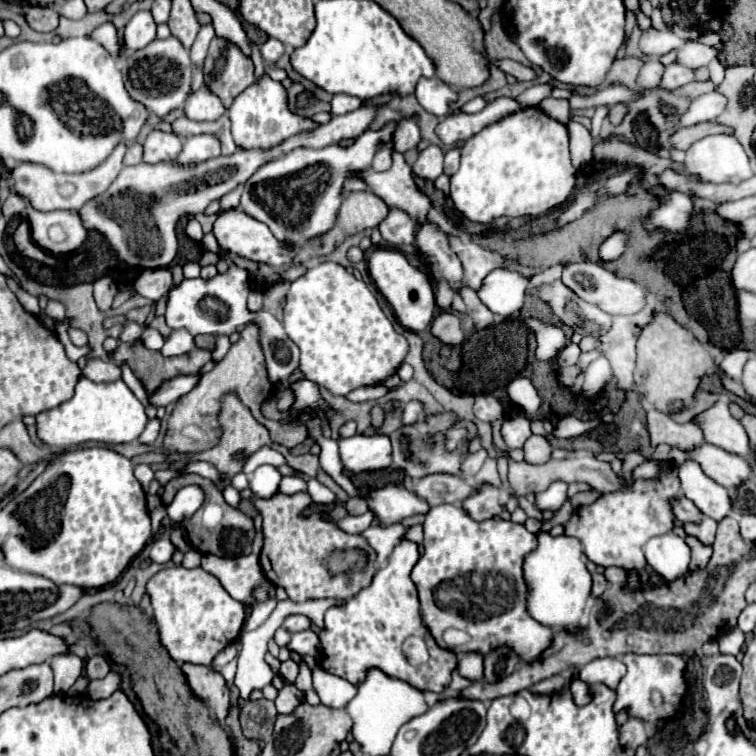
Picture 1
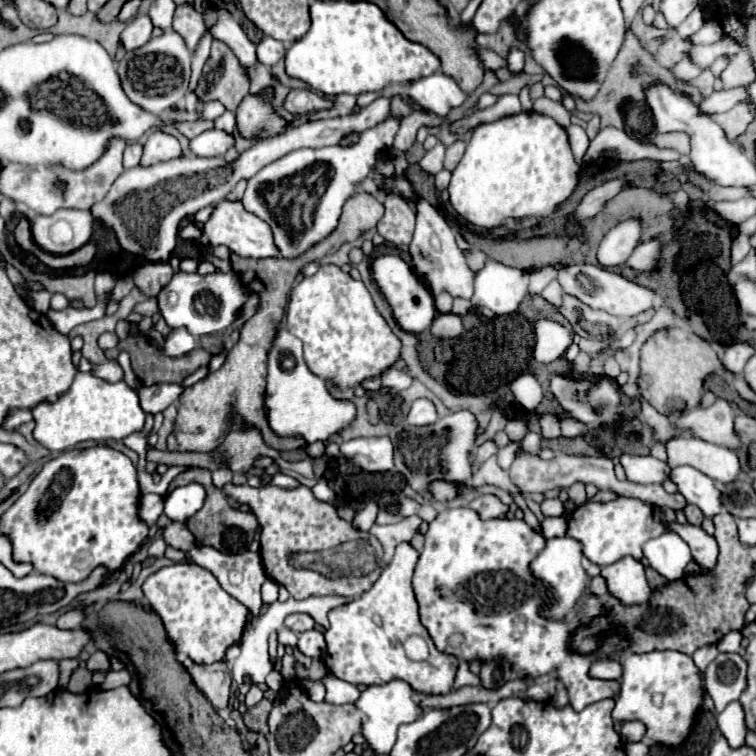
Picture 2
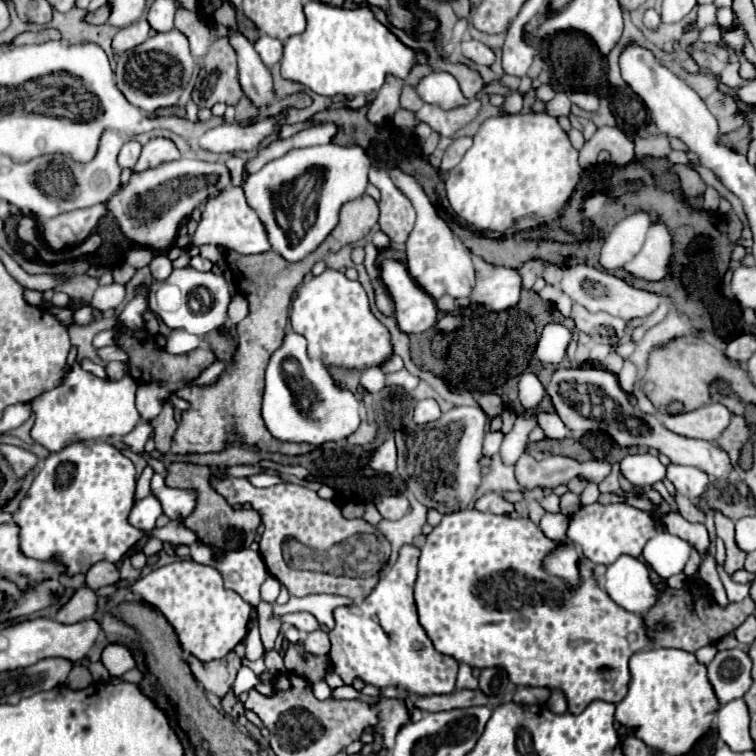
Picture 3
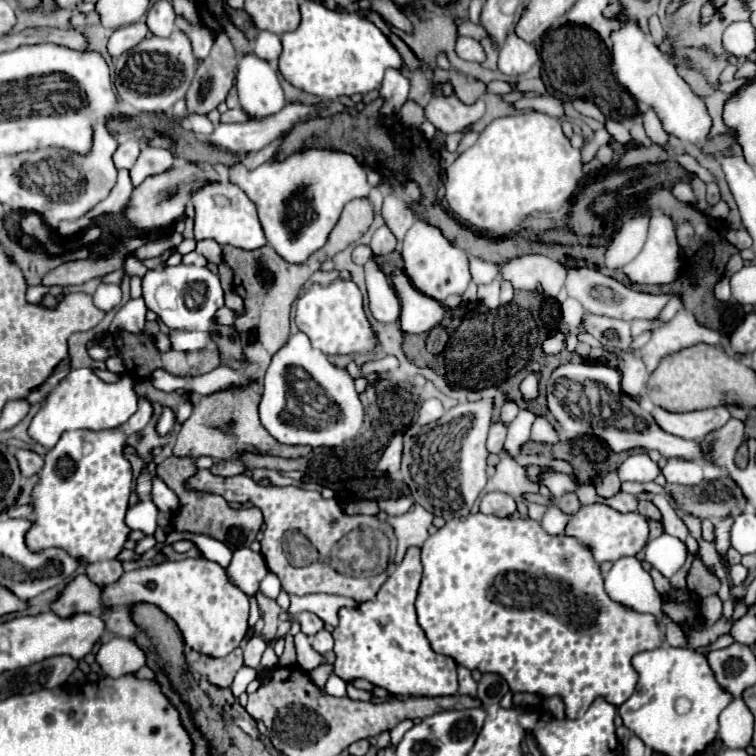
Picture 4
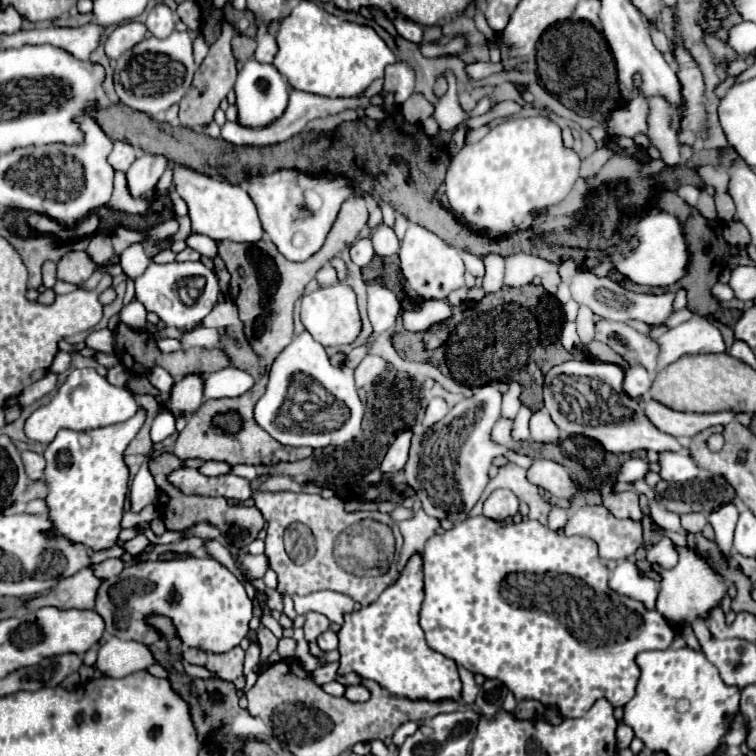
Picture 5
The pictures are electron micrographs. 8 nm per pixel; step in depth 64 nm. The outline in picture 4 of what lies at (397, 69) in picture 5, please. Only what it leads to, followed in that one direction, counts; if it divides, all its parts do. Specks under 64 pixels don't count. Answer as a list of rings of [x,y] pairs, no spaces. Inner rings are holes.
[[[390,68],[384,76],[382,88],[380,88],[380,98],[384,100],[384,104],[380,106],[380,116],[388,116],[400,110],[400,106],[406,102],[410,90],[410,82],[408,78],[400,72]]]

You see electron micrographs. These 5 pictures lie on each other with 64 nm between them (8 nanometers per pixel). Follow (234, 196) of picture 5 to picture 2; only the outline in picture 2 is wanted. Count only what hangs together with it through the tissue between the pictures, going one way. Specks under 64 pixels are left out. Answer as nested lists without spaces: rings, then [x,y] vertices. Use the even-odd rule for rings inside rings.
[[[228,200],[218,202],[210,220],[204,224],[202,238],[198,242],[200,244],[208,242],[210,246],[220,246],[220,244],[228,246],[234,254],[244,258],[280,258],[270,226],[264,224],[258,216],[252,216],[250,212],[246,212],[240,202],[228,202]]]

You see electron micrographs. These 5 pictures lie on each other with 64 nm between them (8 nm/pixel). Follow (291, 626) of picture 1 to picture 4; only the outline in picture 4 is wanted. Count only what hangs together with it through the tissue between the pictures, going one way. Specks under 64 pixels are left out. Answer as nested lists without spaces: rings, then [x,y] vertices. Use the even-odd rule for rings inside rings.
[[[302,612],[302,614],[298,614],[298,616],[292,618],[292,620],[298,620],[298,622],[300,622],[300,630],[302,630],[306,636],[314,636],[318,630],[324,628],[324,622],[322,622],[316,614],[312,614],[312,612]]]

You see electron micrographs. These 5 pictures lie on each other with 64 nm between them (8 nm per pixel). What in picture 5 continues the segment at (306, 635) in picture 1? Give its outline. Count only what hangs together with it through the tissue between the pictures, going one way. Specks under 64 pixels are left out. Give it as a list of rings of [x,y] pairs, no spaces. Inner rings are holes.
[[[326,630],[316,638],[316,644],[320,646],[320,650],[336,650],[336,632]]]

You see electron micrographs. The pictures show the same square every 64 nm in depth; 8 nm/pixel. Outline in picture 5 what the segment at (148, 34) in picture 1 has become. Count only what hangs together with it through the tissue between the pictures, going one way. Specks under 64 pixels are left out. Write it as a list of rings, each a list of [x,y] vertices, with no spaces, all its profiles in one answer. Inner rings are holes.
[[[124,22],[114,28],[114,32],[106,40],[106,56],[116,60],[126,50],[134,48],[146,34],[146,26],[142,22]]]

